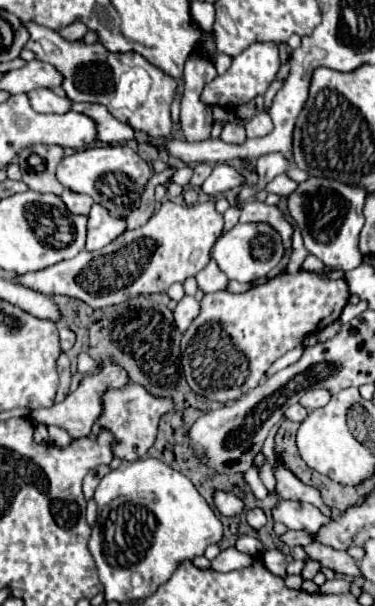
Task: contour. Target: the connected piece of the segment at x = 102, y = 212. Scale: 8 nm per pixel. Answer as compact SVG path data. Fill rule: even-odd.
M95 203L87 223L87 251L97 251L109 245L113 239L117 239L117 235L121 235L121 231L125 231L125 227L125 217L113 217L105 207Z

